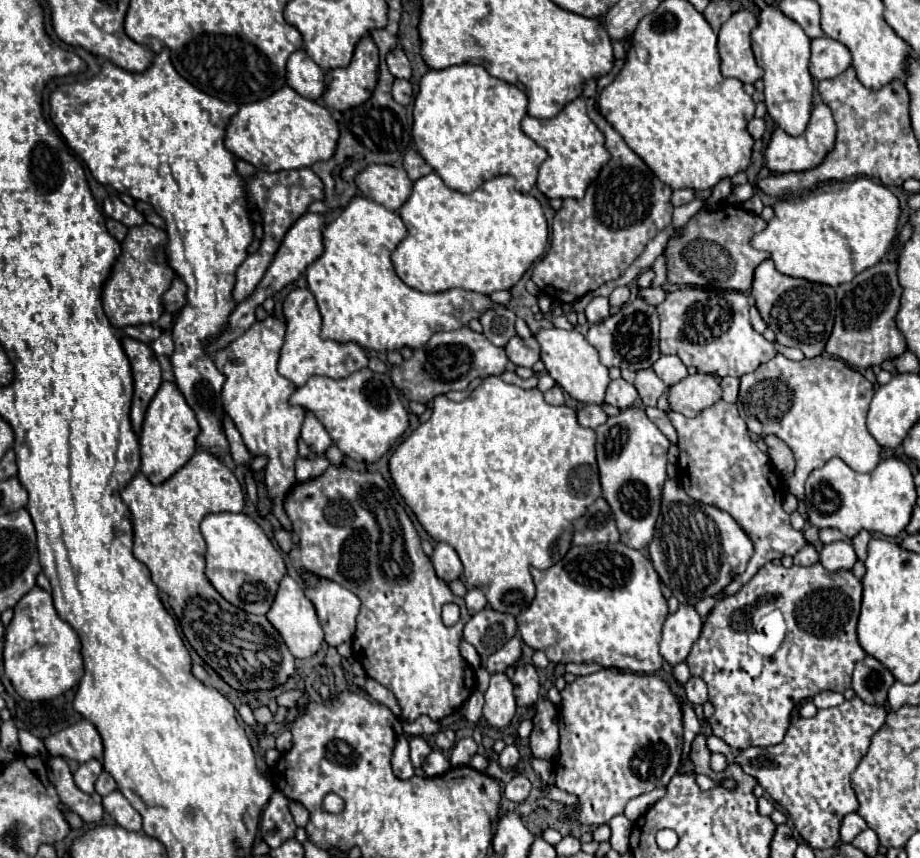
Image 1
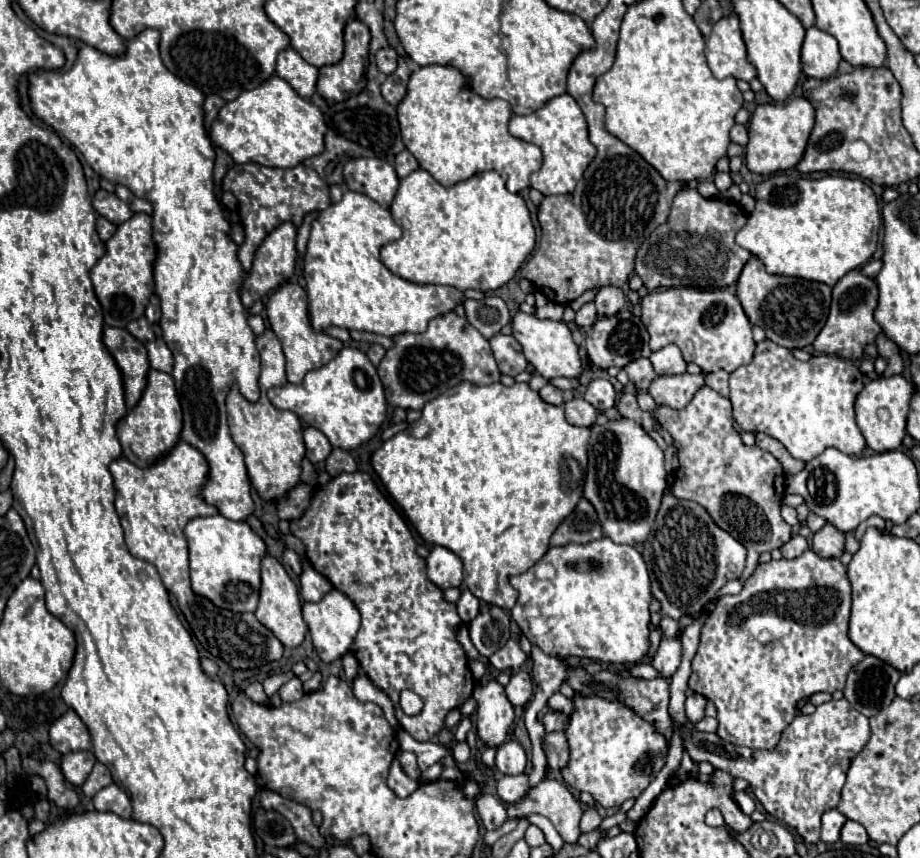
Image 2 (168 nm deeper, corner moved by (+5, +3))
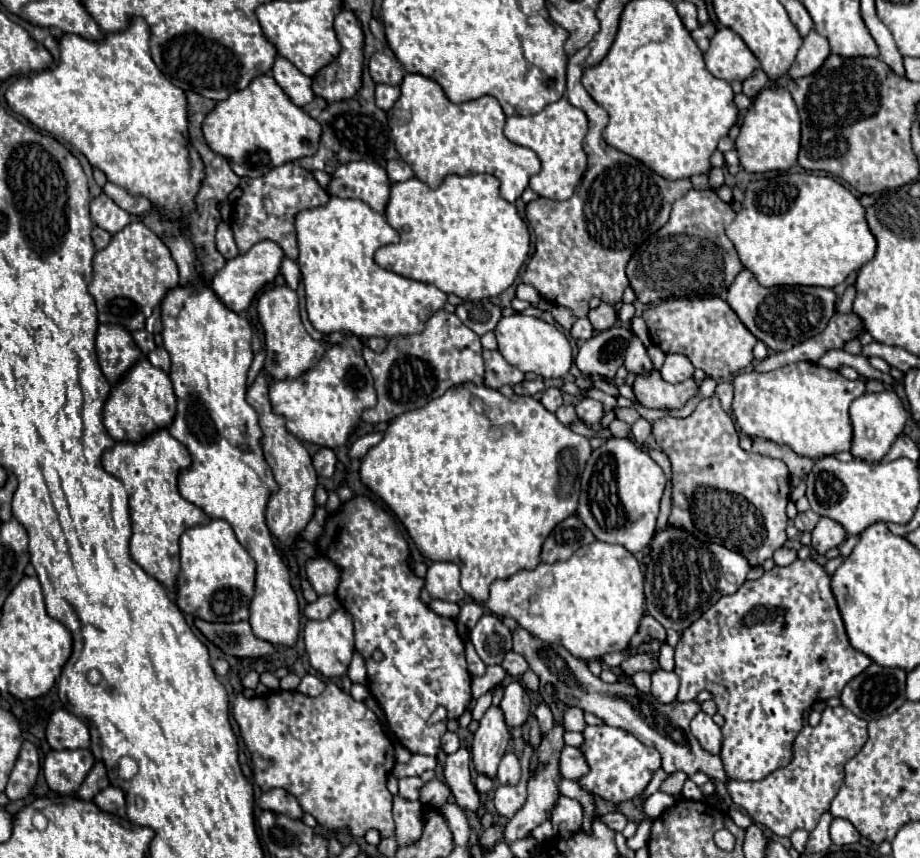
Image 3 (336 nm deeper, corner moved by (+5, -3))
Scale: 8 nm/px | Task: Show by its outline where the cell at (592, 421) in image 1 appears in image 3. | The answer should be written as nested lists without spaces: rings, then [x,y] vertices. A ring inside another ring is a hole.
[[[561,406],[561,408],[555,412],[555,416],[557,416],[559,422],[565,424],[565,426],[571,426],[573,422],[579,422],[579,418],[577,418],[577,414],[575,414],[575,406]]]

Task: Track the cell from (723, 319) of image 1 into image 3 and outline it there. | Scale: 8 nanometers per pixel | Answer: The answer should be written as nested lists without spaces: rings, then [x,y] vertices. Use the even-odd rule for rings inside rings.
[[[667,298],[655,306],[643,310],[643,320],[649,328],[651,342],[665,354],[679,352],[685,354],[695,368],[701,368],[709,378],[731,380],[735,372],[741,372],[753,364],[753,346],[757,338],[743,326],[733,308],[723,298]]]

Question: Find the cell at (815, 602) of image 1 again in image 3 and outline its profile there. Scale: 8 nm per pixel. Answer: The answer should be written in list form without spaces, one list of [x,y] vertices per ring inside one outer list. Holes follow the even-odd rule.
[[[805,558],[805,560],[795,560],[789,566],[775,566],[773,570],[765,572],[759,580],[747,580],[735,594],[719,598],[697,622],[693,622],[687,630],[681,632],[681,640],[679,640],[677,648],[675,648],[675,674],[681,680],[677,700],[679,702],[689,702],[701,690],[709,690],[713,694],[713,702],[717,704],[719,714],[725,718],[725,724],[721,728],[723,730],[721,760],[723,760],[727,776],[737,778],[737,780],[761,780],[769,772],[789,764],[789,760],[791,760],[791,744],[793,744],[795,736],[799,734],[799,730],[803,728],[803,714],[807,710],[811,710],[813,702],[829,700],[831,696],[839,696],[841,690],[845,688],[845,684],[849,680],[853,680],[857,674],[861,674],[869,664],[871,664],[869,656],[865,656],[863,652],[855,650],[849,644],[845,624],[843,624],[841,612],[839,612],[839,606],[837,606],[837,600],[835,600],[835,594],[833,594],[833,588],[831,588],[831,576],[827,574],[827,570],[817,560]]]

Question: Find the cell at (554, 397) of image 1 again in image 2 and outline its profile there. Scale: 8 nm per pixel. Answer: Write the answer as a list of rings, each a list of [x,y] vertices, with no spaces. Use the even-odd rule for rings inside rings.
[[[547,384],[545,388],[541,388],[539,394],[541,394],[541,398],[547,404],[555,404],[555,406],[561,406],[563,404],[563,392],[559,388],[555,388],[553,384]]]

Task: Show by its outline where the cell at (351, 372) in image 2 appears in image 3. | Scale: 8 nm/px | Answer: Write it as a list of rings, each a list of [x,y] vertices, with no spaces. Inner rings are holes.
[[[353,334],[329,348],[321,362],[295,380],[277,380],[269,386],[269,398],[275,414],[285,416],[285,426],[303,442],[313,442],[325,448],[339,448],[349,442],[349,436],[361,422],[361,414],[377,404],[373,376],[361,358],[361,340]]]

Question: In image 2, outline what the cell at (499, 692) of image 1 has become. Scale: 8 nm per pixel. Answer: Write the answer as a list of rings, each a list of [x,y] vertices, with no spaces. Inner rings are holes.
[[[487,680],[477,684],[473,698],[477,700],[479,738],[491,748],[501,746],[513,724],[513,706],[505,696],[505,688],[497,680]]]

